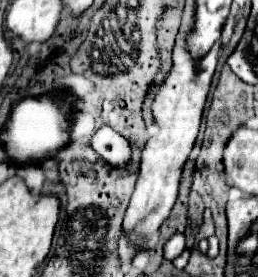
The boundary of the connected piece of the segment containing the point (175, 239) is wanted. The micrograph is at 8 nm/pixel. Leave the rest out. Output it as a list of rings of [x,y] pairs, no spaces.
[[[172,235],[164,247],[164,259],[172,261],[184,251],[184,235]]]

